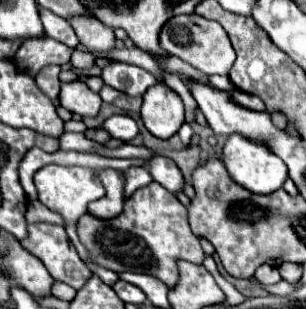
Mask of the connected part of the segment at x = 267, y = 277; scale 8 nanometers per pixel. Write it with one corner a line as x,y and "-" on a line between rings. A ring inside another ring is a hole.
263,264
257,268
254,278
262,284
275,284
281,281
281,276
279,274
278,268
270,266
268,264

